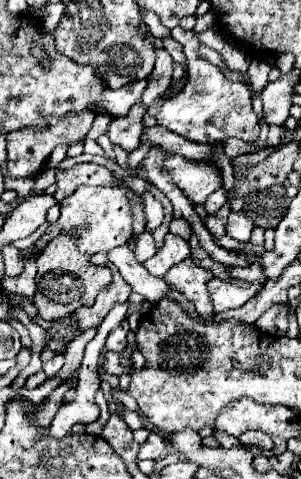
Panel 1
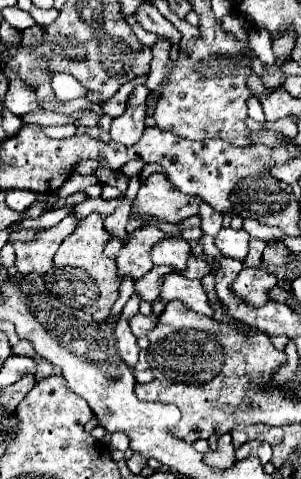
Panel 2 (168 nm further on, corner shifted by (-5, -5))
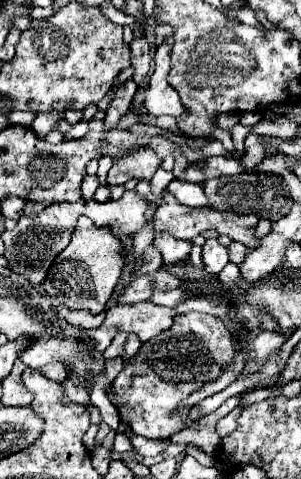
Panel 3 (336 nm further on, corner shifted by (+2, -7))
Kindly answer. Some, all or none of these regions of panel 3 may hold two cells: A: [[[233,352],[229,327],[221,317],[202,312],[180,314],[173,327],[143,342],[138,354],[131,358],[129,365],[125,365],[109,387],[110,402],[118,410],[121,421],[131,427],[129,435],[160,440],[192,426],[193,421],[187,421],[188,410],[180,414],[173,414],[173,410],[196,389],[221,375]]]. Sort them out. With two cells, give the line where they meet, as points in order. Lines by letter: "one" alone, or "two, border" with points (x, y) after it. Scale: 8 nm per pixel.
A: one

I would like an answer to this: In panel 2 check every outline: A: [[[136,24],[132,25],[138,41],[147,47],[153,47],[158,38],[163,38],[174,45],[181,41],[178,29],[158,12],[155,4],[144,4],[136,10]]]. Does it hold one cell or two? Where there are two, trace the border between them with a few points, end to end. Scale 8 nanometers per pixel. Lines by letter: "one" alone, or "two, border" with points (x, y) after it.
A: two, border (137, 21), (143, 28), (158, 37)

